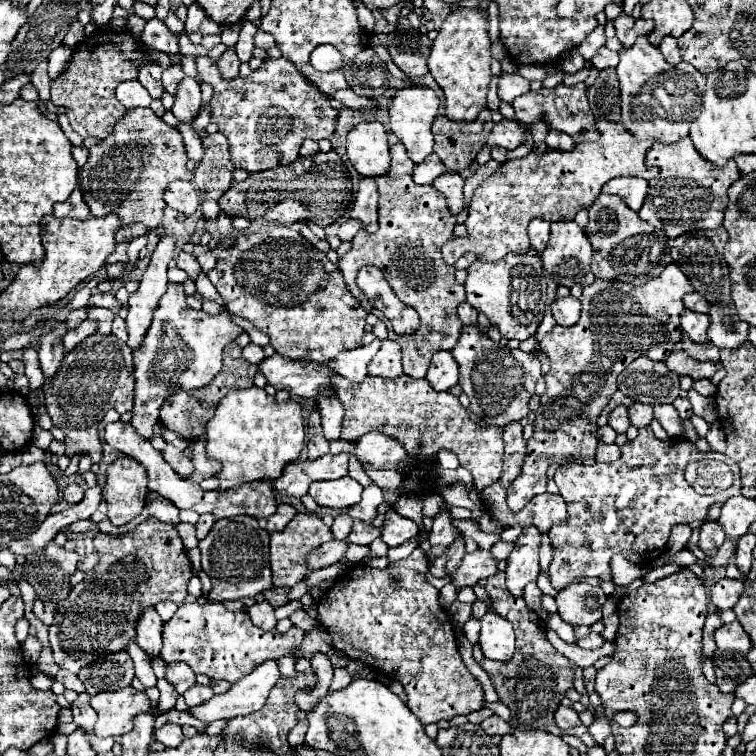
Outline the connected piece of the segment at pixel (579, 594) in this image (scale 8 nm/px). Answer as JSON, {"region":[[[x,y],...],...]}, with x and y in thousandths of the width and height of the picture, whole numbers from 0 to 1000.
{"region":[[[775,770],[754,772],[735,788],[741,817],[757,828],[788,825],[796,817],[799,796],[802,786],[796,783],[796,778],[780,775]]]}

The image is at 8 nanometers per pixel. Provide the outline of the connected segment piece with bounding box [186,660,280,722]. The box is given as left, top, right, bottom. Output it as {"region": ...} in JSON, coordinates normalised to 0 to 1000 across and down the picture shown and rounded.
{"region":[[[354,873],[344,878],[333,892],[312,902],[302,915],[286,918],[275,929],[249,937],[246,942],[267,955],[283,955],[283,952],[296,952],[296,950],[339,942],[349,934],[368,897],[370,897],[370,889],[365,876]]]}

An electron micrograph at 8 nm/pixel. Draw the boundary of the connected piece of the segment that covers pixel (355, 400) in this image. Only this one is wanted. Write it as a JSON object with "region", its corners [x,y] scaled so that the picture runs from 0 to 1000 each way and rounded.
{"region":[[[484,497],[479,505],[463,505],[458,500],[439,500],[439,513],[444,516],[447,526],[455,534],[458,553],[452,561],[452,577],[458,579],[476,579],[487,571],[503,569],[505,574],[526,582],[537,601],[540,601],[540,624],[532,627],[532,640],[524,651],[508,648],[508,664],[516,669],[508,680],[508,696],[503,701],[505,714],[519,725],[529,722],[537,714],[550,709],[550,696],[540,685],[532,685],[521,675],[521,664],[526,653],[571,653],[577,651],[574,638],[574,606],[582,595],[595,595],[606,603],[608,616],[614,616],[624,632],[632,648],[648,643],[661,632],[664,627],[664,601],[667,601],[667,585],[664,585],[664,566],[659,563],[632,563],[622,556],[614,537],[608,537],[606,526],[595,519],[577,519],[566,511],[563,500],[548,501],[542,497],[532,497],[524,503],[508,503],[508,500],[492,500]]]}

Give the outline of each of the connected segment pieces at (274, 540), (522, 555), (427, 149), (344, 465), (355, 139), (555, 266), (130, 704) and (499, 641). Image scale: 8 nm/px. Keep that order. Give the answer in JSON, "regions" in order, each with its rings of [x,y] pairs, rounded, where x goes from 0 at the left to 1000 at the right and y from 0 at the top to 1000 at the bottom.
{"regions":[[[[397,677],[392,680],[392,685],[381,693],[381,698],[370,706],[357,706],[357,751],[360,751],[360,772],[362,775],[373,775],[373,778],[384,778],[389,772],[394,772],[407,754],[402,754],[402,738],[407,738],[407,733],[429,720],[442,714],[437,698],[415,680],[407,677]]],[[[698,696],[690,701],[688,712],[680,717],[680,728],[669,738],[669,775],[680,788],[693,786],[693,775],[712,765],[712,725],[714,725],[714,701]]],[[[534,114],[534,116],[526,116],[524,124],[519,127],[519,135],[513,140],[516,167],[519,167],[519,175],[537,193],[545,214],[558,214],[571,201],[574,185],[571,185],[569,167],[579,151],[579,138],[582,138],[579,127],[574,124],[574,119],[569,119],[563,114]]],[[[431,601],[421,608],[386,611],[376,619],[376,627],[360,640],[362,656],[402,656],[407,643],[418,635],[444,635],[460,627],[460,601]]],[[[479,161],[458,183],[460,212],[476,233],[497,235],[516,228],[511,172],[503,161]]],[[[759,291],[730,294],[728,302],[728,320],[717,333],[717,347],[738,376],[754,381],[780,360],[783,325]]],[[[159,910],[151,915],[132,915],[119,923],[119,934],[127,939],[130,952],[124,971],[132,976],[161,974],[175,966],[175,950],[190,939],[198,939],[198,926],[180,910]]],[[[643,810],[643,815],[635,820],[638,836],[635,836],[635,857],[643,870],[672,876],[680,865],[680,833],[675,823],[656,810]]]]}

